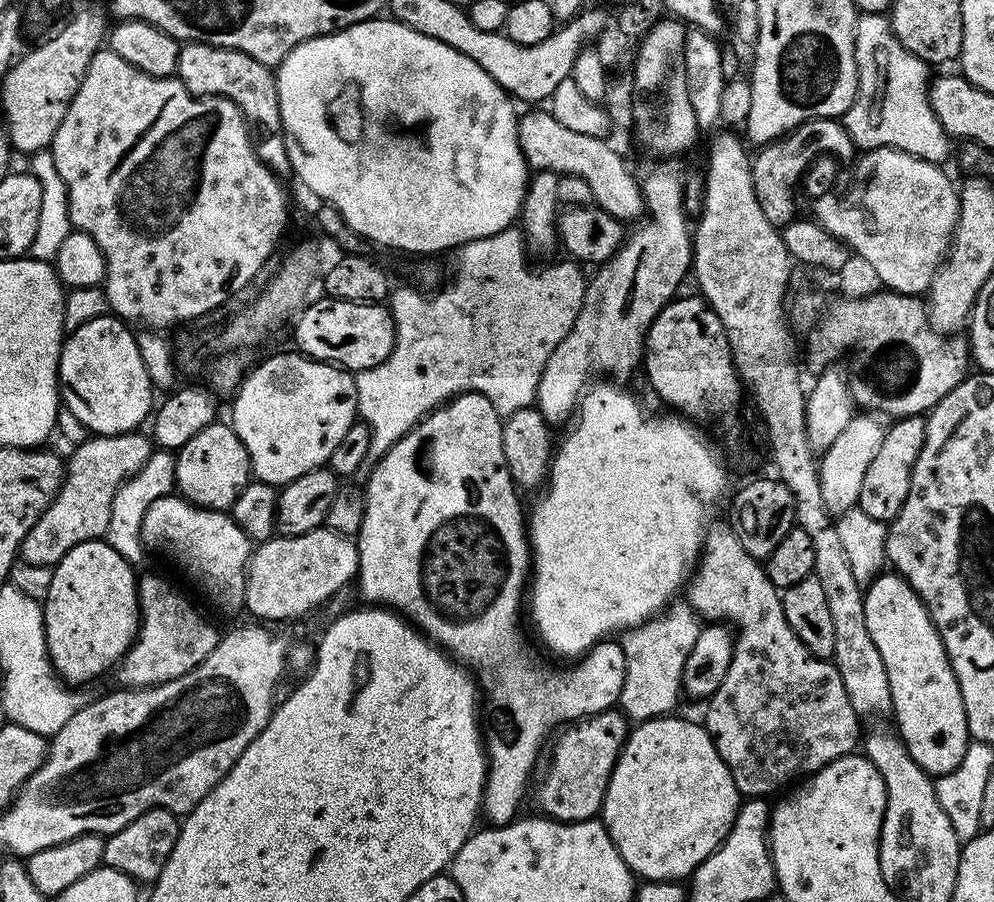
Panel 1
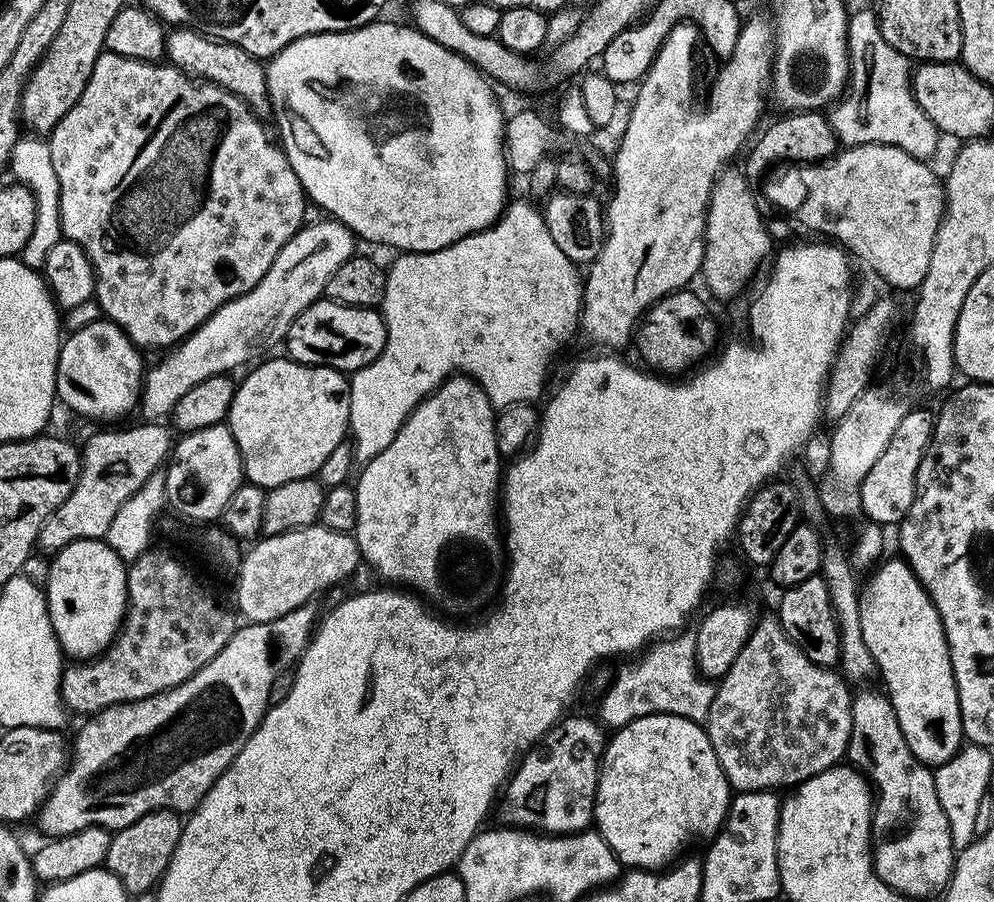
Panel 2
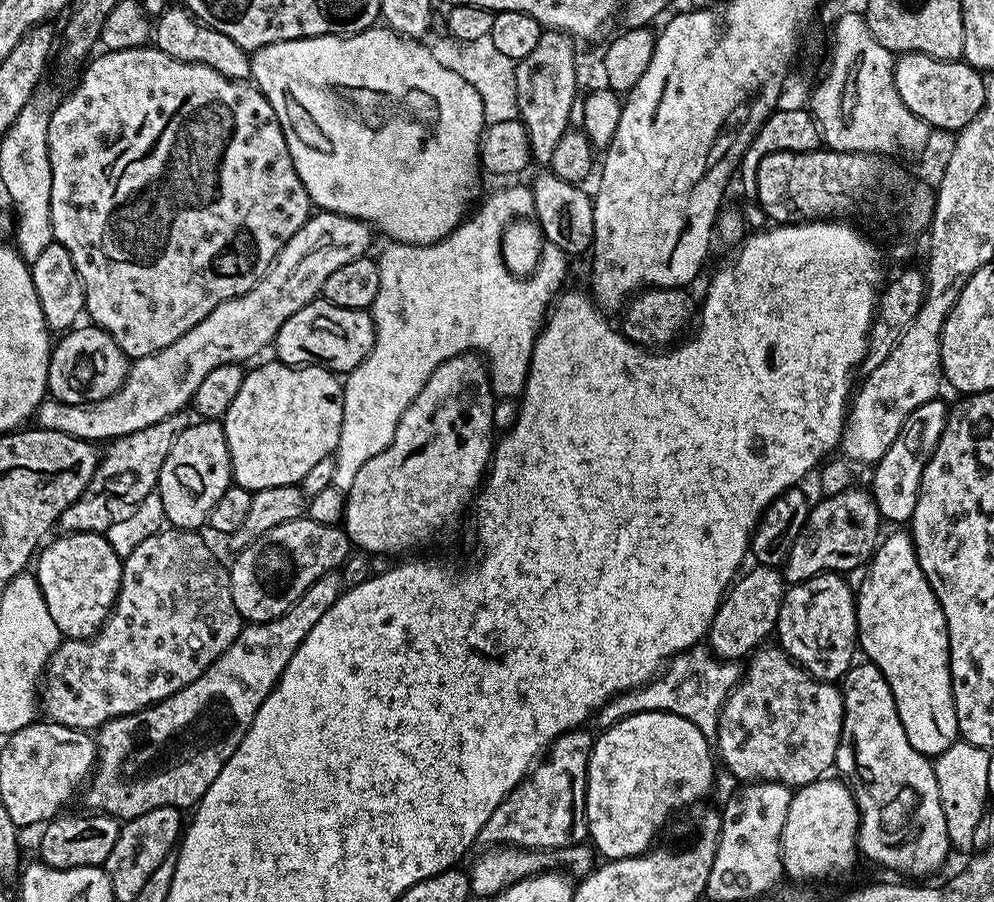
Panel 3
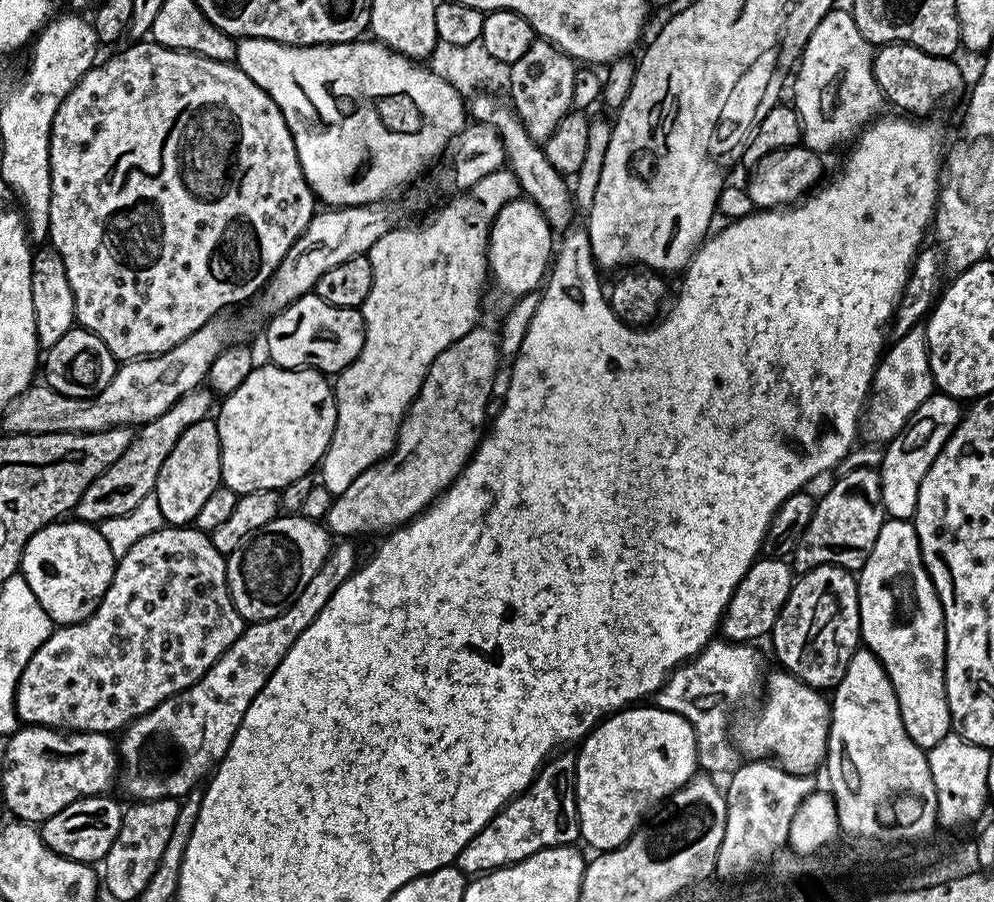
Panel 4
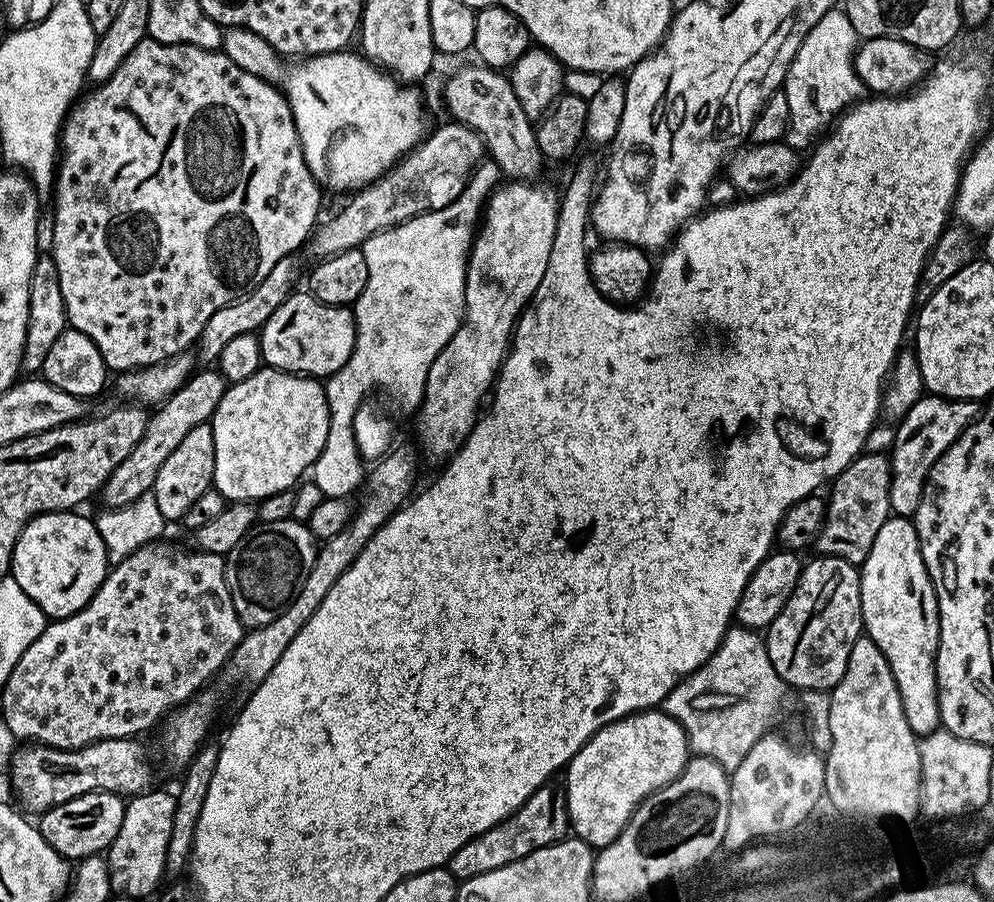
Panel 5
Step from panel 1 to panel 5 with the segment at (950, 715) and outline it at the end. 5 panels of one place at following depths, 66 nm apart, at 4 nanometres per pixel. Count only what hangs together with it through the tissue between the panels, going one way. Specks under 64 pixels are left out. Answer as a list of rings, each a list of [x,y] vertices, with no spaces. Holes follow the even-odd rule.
[[[891,515],[886,522],[882,522],[882,530],[874,538],[874,546],[870,546],[870,554],[866,554],[866,562],[859,565],[860,570],[860,618],[862,621],[863,631],[886,654],[886,662],[890,662],[890,670],[894,674],[894,682],[898,686],[898,694],[902,698],[902,710],[906,714],[906,722],[910,722],[910,730],[918,738],[930,735],[931,732],[940,728],[940,711],[938,710],[938,686],[936,685],[936,651],[940,641],[940,611],[936,601],[936,588],[928,576],[926,562],[922,558],[920,549],[920,539],[916,533],[916,525],[907,516]]]

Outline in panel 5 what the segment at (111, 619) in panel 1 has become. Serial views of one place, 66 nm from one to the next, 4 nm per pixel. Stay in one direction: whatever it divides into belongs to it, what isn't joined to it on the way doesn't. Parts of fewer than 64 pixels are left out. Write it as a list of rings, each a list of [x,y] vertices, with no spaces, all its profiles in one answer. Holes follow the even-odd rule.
[[[76,510],[67,512],[44,512],[34,517],[22,530],[18,542],[12,551],[12,567],[10,575],[30,598],[44,612],[45,617],[52,620],[61,620],[72,616],[78,610],[82,610],[94,598],[96,591],[102,586],[102,582],[108,577],[110,565],[106,546],[102,546],[102,534],[98,534],[95,519],[87,520]]]

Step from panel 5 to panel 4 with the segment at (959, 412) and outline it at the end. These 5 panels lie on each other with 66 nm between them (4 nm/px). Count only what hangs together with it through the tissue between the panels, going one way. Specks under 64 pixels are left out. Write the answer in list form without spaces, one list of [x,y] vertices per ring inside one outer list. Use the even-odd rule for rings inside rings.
[[[936,390],[902,426],[902,430],[893,440],[887,441],[883,449],[884,457],[878,463],[880,485],[882,486],[882,502],[884,511],[893,520],[912,520],[918,506],[918,486],[922,486],[922,478],[926,478],[926,470],[934,466],[934,458],[946,446],[950,434],[958,426],[962,415],[961,401],[947,396],[945,392]]]

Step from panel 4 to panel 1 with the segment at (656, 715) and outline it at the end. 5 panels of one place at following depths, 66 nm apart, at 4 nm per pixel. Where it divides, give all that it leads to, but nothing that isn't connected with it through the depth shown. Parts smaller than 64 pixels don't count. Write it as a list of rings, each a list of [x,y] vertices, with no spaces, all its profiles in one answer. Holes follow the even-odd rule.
[[[676,714],[657,716],[651,720],[637,723],[635,727],[629,731],[628,741],[625,742],[624,748],[620,752],[618,762],[614,766],[614,774],[610,774],[610,782],[606,786],[606,794],[604,795],[602,819],[606,830],[610,834],[610,838],[614,842],[614,846],[618,846],[618,854],[622,854],[622,858],[626,862],[626,866],[629,870],[637,877],[643,878],[648,882],[654,880],[680,882],[685,878],[691,877],[697,866],[712,852],[715,852],[716,849],[720,847],[720,843],[727,838],[728,833],[731,832],[734,826],[734,818],[738,814],[742,803],[738,786],[734,786],[734,778],[730,774],[726,762],[722,762],[722,758],[710,738],[707,728],[704,727],[703,723],[696,721],[695,724],[692,720],[679,720],[678,717],[679,715]]]

